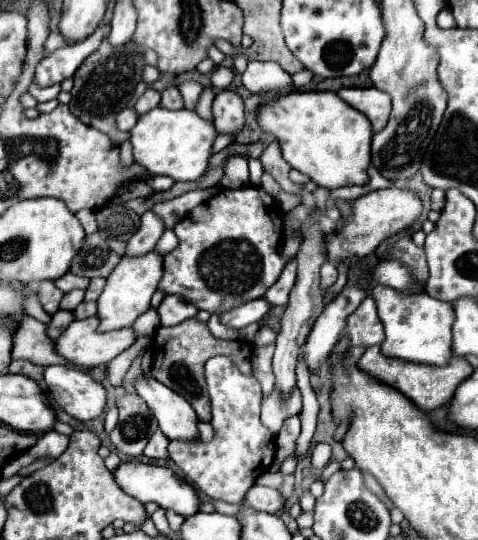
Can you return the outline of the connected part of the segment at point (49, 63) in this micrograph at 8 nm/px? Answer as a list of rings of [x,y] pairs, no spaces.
[[[110,24],[100,26],[92,36],[88,36],[84,42],[78,42],[76,46],[64,46],[46,56],[40,66],[36,68],[36,82],[38,86],[52,86],[62,84],[66,78],[72,78],[74,72],[82,66],[82,62],[94,54],[102,40],[110,34]]]

